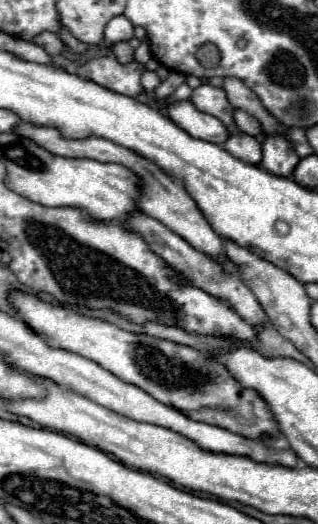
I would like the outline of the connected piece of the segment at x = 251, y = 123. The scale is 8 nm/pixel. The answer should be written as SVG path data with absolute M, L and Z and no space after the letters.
M235 110L235 124L239 126L241 132L249 134L249 136L257 136L263 132L261 122L257 122L257 118L253 118L251 114L247 114L245 110Z

